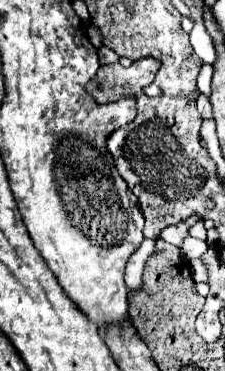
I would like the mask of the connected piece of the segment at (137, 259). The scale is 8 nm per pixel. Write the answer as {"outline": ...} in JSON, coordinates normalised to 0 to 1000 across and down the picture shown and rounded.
{"outline":[[[644,644],[627,655],[627,666],[591,682],[556,722],[556,768],[564,768],[564,784],[573,790],[600,790],[600,784],[627,784],[636,779],[636,741],[644,704],[662,693],[662,682],[680,682],[680,666],[689,666],[689,650],[680,644]]]}

